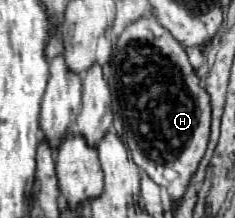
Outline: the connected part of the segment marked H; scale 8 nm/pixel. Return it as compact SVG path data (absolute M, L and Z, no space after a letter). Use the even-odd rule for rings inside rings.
M141 18L125 28L115 46L113 66L115 66L115 88L113 88L115 130L123 140L123 144L129 148L133 162L143 172L147 172L151 180L167 188L173 200L179 200L185 194L185 188L207 150L209 124L211 124L209 94L205 88L199 86L199 78L193 66L189 64L183 46L155 18Z

